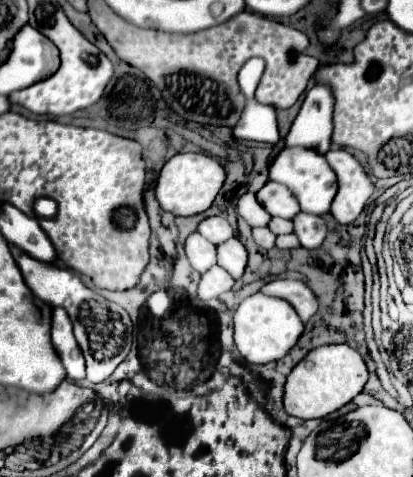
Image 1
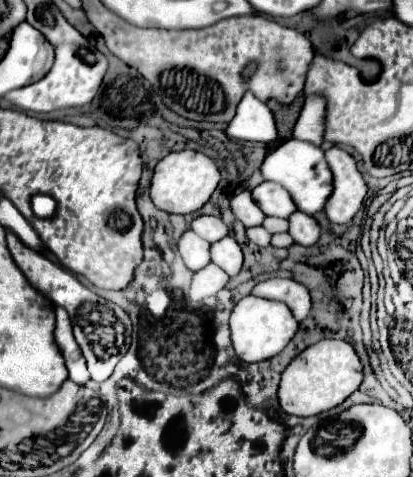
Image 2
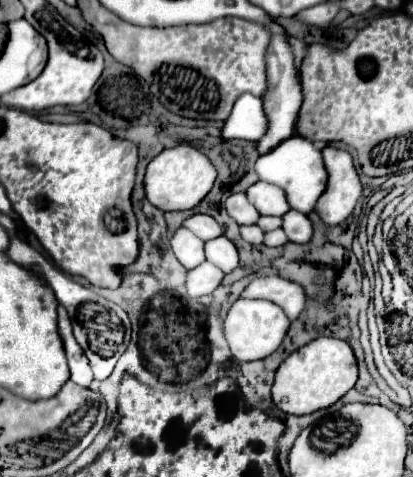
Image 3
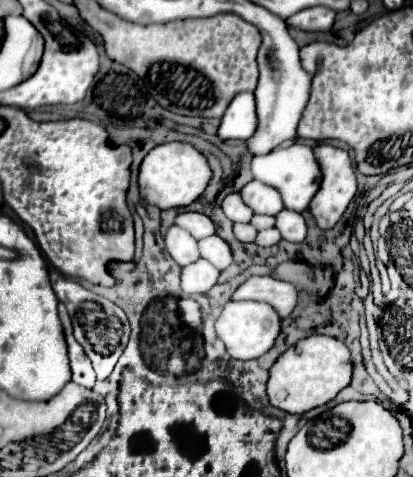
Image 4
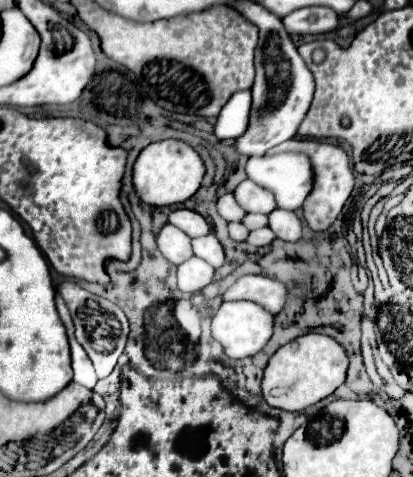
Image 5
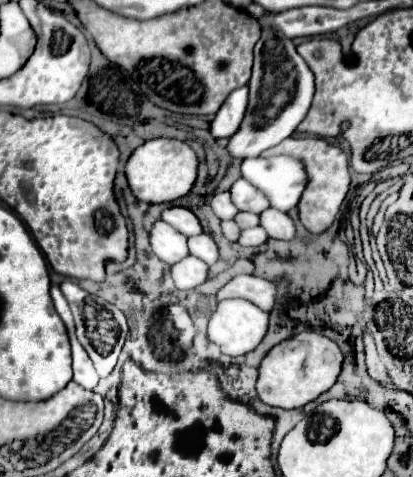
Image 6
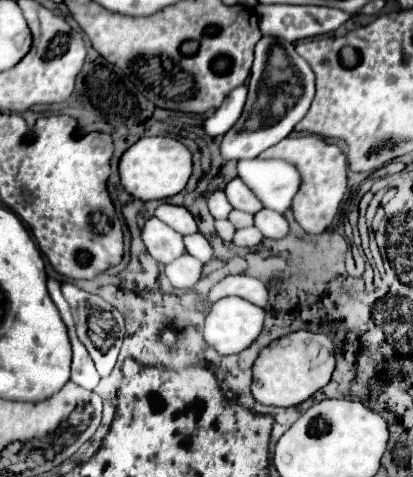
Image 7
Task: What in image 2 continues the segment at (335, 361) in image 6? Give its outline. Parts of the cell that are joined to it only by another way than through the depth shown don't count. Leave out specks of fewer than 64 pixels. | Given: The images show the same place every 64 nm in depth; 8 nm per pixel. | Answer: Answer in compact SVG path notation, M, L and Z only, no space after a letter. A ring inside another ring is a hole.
M320 340L298 354L282 372L282 382L278 388L280 406L292 416L316 416L340 406L352 392L360 388L362 380L362 362L352 344L344 340Z

